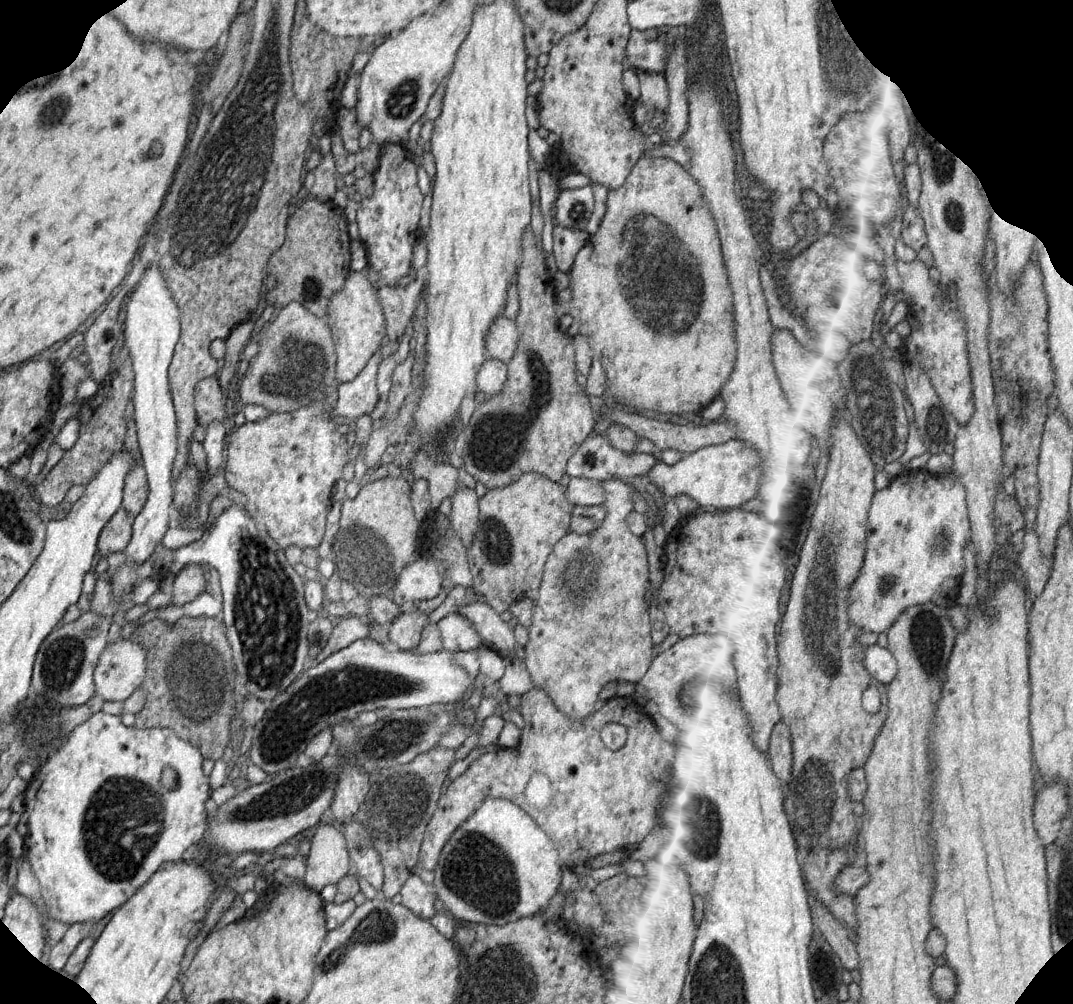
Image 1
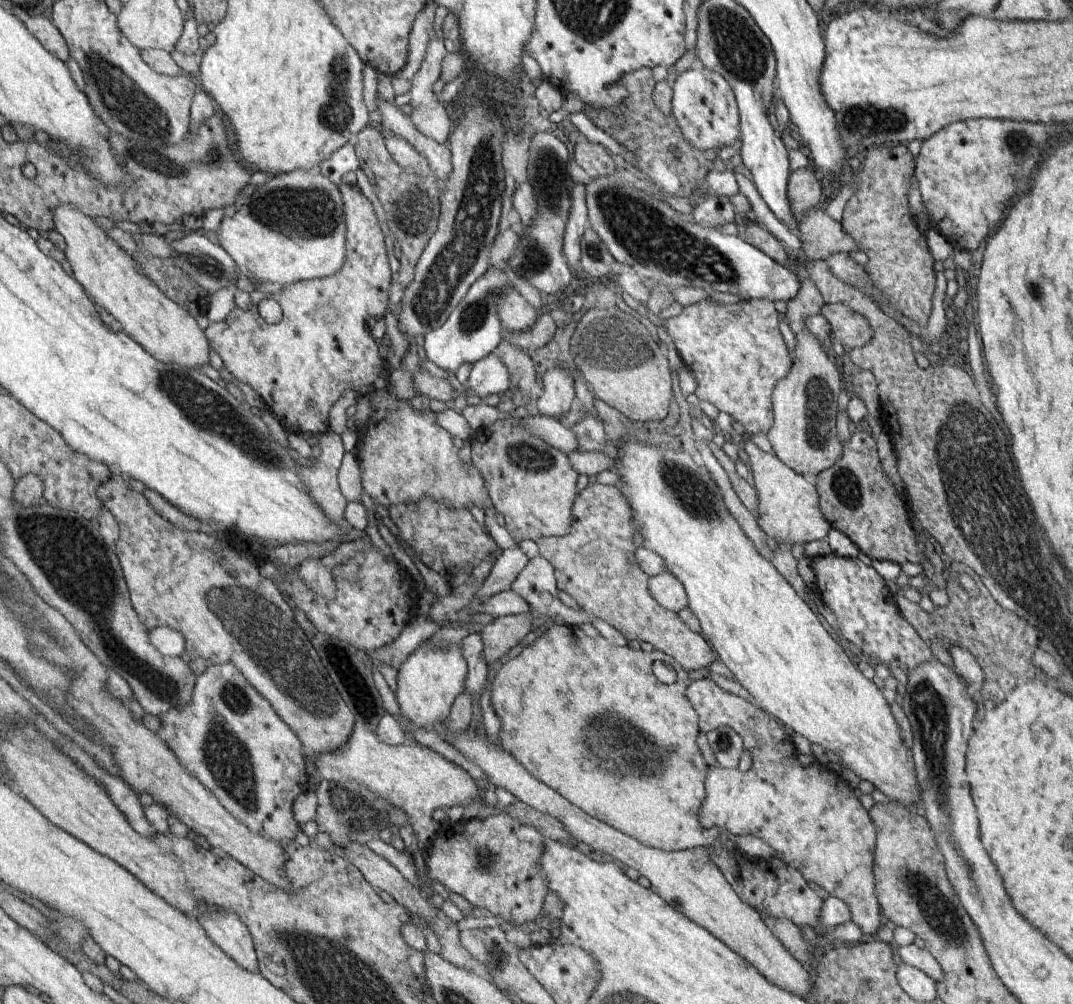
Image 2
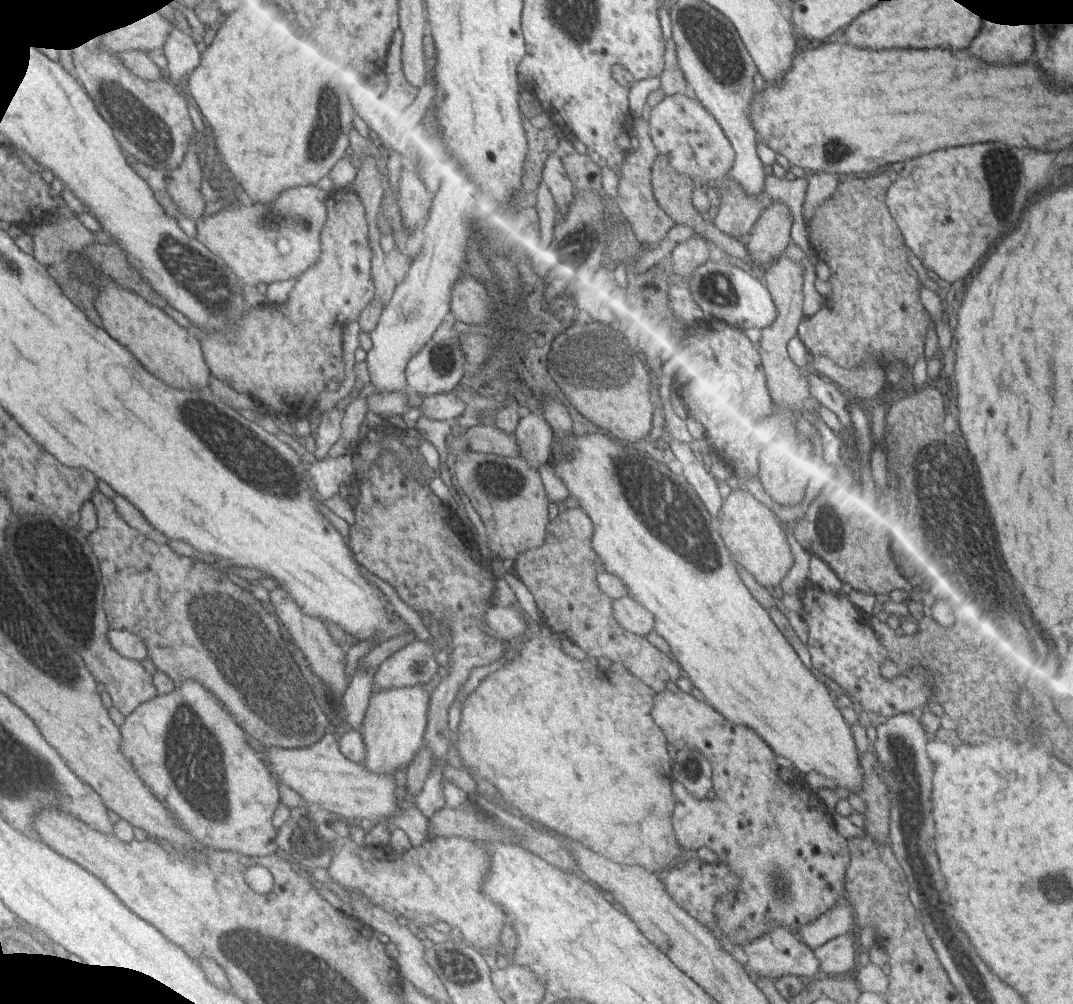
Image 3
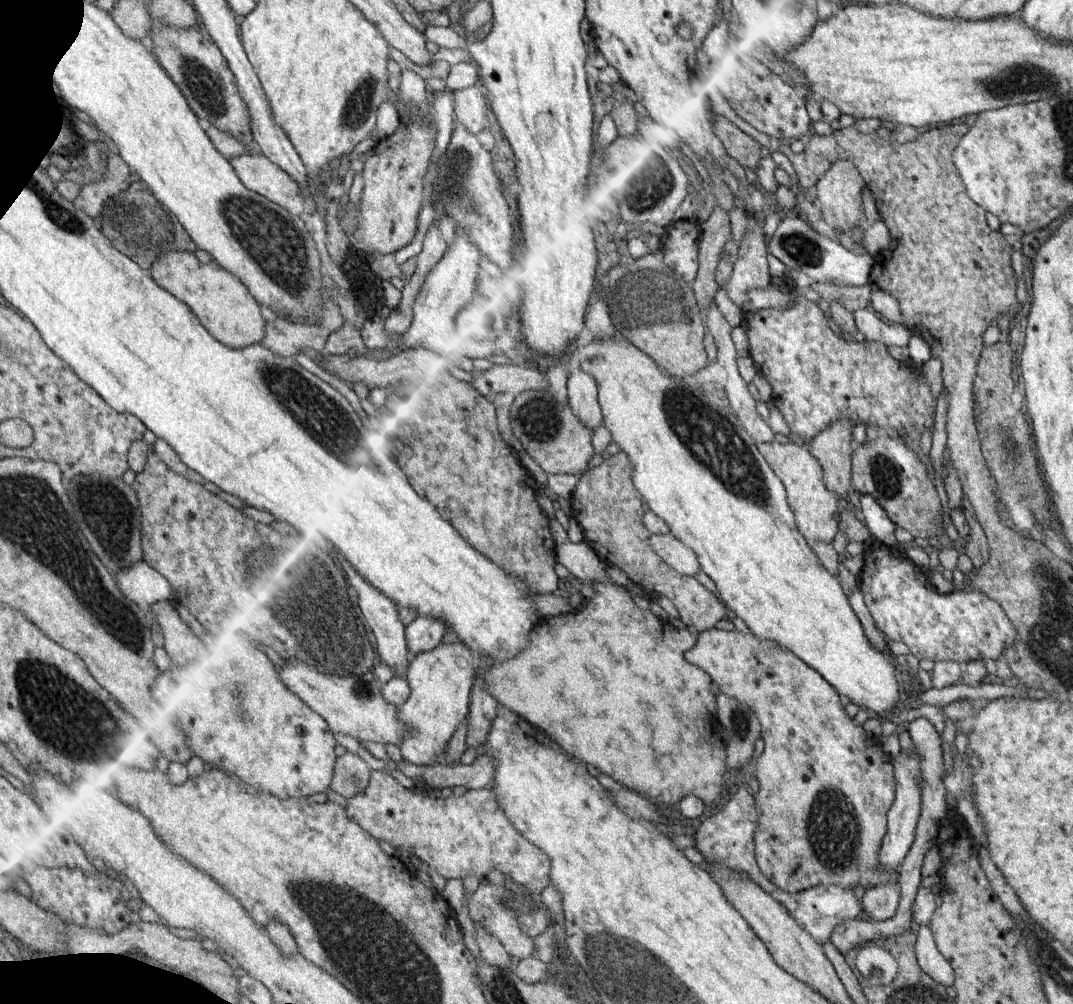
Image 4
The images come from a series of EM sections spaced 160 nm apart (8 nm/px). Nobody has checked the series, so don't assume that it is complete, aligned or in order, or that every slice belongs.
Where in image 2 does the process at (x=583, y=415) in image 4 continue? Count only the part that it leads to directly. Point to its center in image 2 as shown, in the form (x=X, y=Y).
(x=558, y=394)

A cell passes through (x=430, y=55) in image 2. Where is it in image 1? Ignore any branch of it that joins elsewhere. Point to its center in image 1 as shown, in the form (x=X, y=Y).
(x=329, y=861)

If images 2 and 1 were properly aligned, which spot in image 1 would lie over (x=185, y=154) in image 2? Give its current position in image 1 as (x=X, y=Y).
(x=519, y=1003)

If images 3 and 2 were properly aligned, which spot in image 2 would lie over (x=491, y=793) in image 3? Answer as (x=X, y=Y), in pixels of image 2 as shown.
(x=520, y=776)

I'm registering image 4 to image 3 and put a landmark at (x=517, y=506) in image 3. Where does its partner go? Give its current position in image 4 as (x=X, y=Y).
(x=573, y=445)

